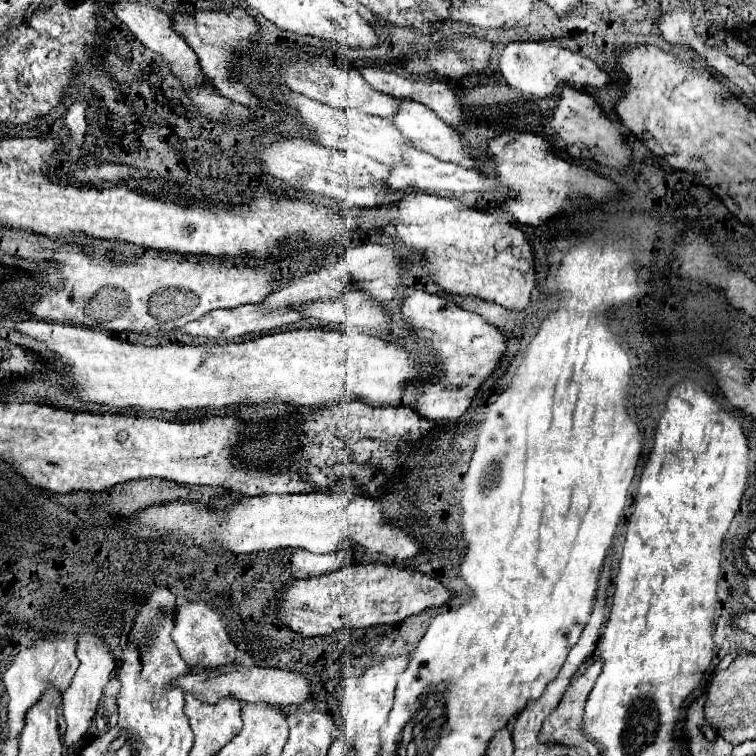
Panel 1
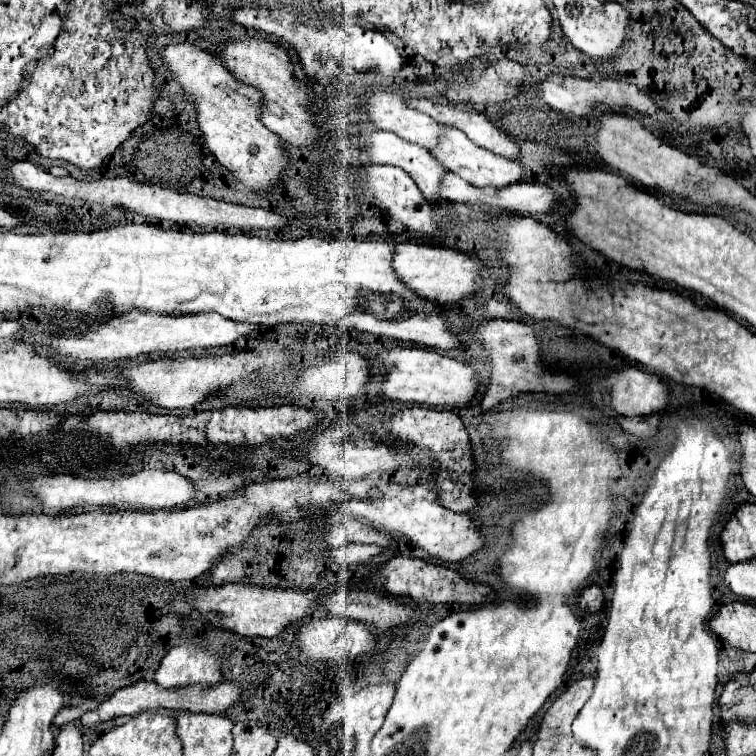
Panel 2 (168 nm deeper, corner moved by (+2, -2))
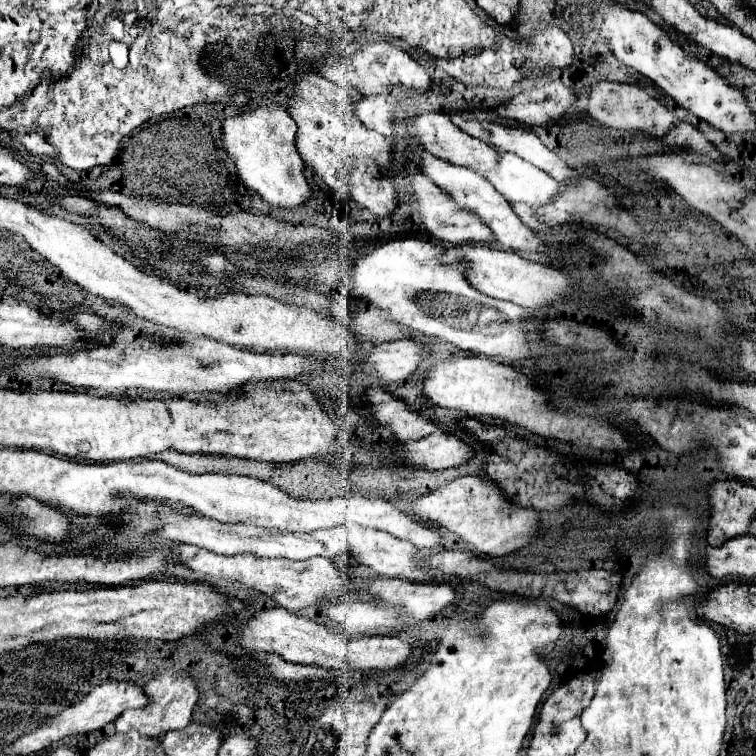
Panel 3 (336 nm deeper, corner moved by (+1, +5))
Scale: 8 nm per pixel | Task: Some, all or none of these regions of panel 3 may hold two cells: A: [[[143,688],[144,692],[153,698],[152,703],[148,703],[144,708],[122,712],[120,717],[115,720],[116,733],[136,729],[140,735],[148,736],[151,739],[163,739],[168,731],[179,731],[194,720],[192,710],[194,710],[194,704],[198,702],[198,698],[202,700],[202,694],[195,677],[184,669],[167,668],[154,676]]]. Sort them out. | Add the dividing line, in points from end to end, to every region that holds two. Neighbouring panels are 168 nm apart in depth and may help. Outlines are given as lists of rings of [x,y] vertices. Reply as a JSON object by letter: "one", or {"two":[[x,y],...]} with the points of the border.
{"A":"one"}

